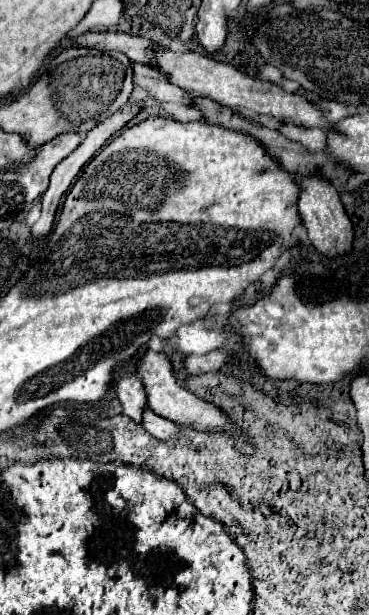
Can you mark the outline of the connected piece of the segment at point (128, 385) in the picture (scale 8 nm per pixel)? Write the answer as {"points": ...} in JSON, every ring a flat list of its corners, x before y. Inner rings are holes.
{"points":[[122,373,118,377,118,381,114,383,114,389,116,389,116,395,120,399,124,415,132,417,138,423,140,421,140,409,146,407,142,381,132,373]]}

